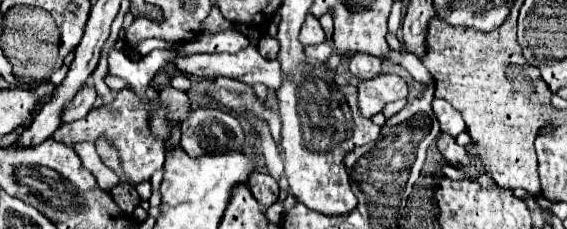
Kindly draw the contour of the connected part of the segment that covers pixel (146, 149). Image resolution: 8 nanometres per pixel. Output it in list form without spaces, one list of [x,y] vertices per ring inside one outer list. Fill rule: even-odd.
[[[125,88],[117,93],[115,99],[109,105],[93,109],[85,119],[79,119],[79,121],[73,121],[73,123],[63,123],[53,133],[53,137],[57,141],[65,143],[67,147],[73,147],[75,143],[83,143],[83,141],[95,143],[97,139],[105,137],[119,151],[121,167],[123,167],[127,179],[133,185],[139,185],[143,181],[149,181],[151,175],[163,167],[163,161],[165,161],[163,143],[149,135],[148,117],[149,109],[147,109],[145,103],[139,101],[135,95],[131,95],[128,88]]]

